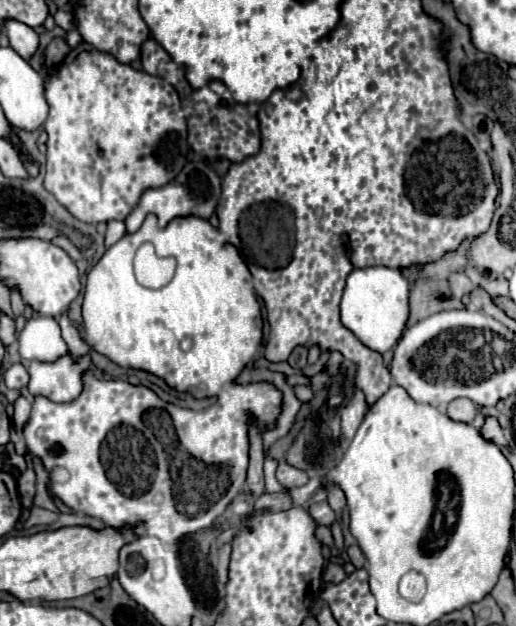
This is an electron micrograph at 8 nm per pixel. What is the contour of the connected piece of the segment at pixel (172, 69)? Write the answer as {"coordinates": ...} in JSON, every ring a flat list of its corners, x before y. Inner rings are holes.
{"coordinates":[[151,38,141,48,141,62,143,62,143,70,147,74,163,72,165,78,185,78,185,68,177,66,169,58,169,54]]}

